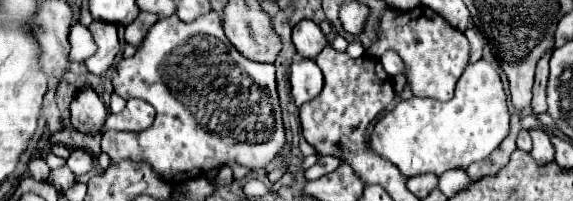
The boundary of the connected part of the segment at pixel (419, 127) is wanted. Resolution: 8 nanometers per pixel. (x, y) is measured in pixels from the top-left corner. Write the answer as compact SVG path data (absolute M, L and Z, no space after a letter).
M478 60L470 64L456 84L454 98L438 102L416 98L398 102L372 130L370 150L390 160L406 178L418 174L444 174L450 168L466 168L486 158L510 132L510 114L502 80L492 64Z

